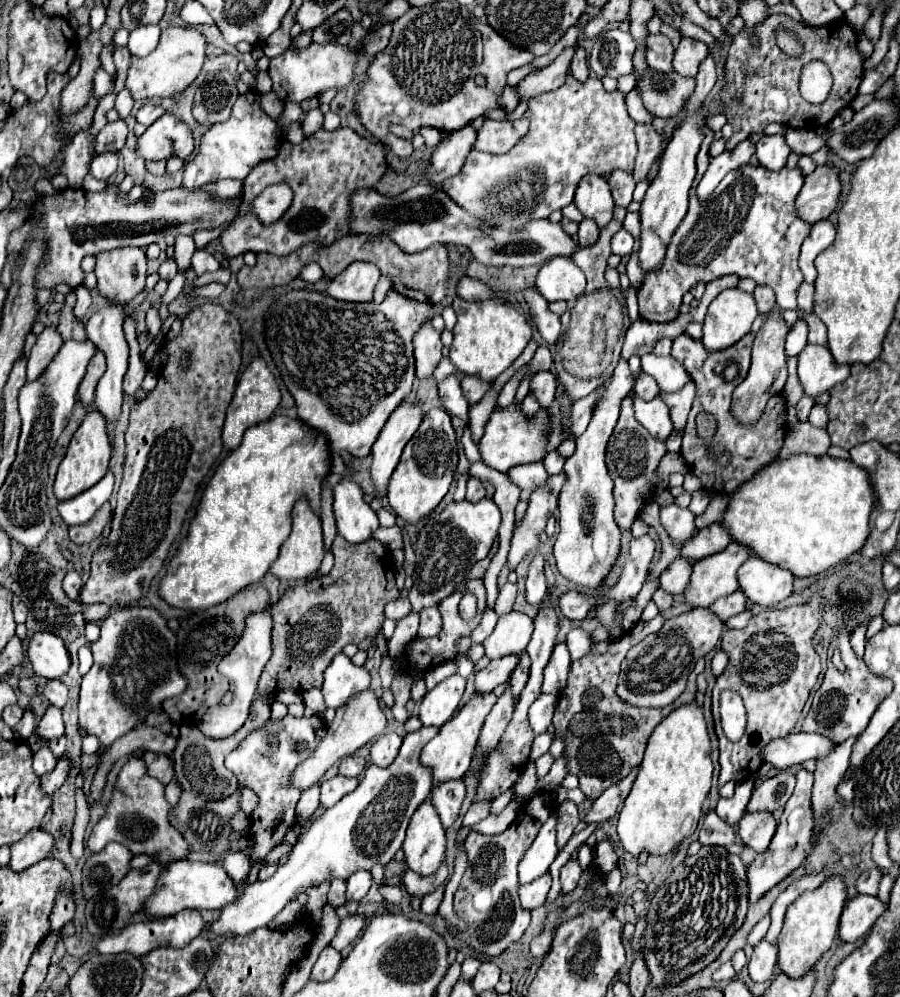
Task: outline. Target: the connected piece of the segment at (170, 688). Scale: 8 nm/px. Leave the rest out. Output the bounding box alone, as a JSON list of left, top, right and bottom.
[80,608,186,748]

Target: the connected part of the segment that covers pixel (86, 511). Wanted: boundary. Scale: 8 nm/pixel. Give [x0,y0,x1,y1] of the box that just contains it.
[58,468,114,526]

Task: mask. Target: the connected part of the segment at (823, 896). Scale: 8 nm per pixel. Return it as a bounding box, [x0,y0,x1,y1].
[776,876,848,978]

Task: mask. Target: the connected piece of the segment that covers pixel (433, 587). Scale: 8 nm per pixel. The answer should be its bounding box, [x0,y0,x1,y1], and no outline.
[410,498,500,610]

